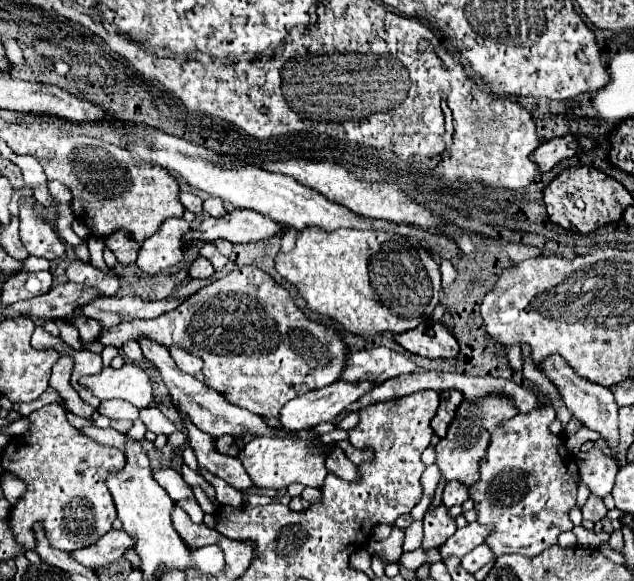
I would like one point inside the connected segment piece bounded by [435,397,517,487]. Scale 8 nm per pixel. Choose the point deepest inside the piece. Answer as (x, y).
(458, 454)

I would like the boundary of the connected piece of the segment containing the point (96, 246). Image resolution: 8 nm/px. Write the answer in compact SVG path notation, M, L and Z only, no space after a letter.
M91 236L90 239L87 240L87 243L90 252L90 263L106 275L114 275L114 270L106 266L103 258L103 249L105 247L104 239Z

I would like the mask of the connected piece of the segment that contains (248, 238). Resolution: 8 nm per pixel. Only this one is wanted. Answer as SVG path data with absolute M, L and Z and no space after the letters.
M237 209L237 211L231 211L227 217L221 217L221 219L211 217L207 221L201 221L199 227L197 229L193 227L191 231L193 231L191 241L195 239L213 241L221 237L231 243L257 243L257 241L281 237L285 227L255 211Z

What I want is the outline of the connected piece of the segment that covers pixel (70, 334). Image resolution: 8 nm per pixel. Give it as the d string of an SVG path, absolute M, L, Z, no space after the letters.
M57 319L57 325L61 329L61 339L71 347L71 349L79 349L79 351L85 351L87 347L83 345L81 341L81 335L77 329L71 327L71 321L69 319Z

